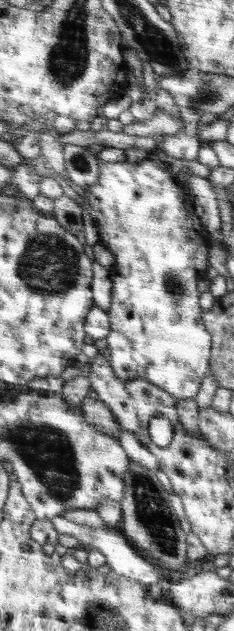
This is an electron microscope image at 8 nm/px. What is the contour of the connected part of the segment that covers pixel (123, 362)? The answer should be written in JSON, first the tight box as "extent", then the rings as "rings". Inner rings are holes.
{"extent":[79,158,212,398],"rings":[[[150,158],[137,163],[109,163],[99,160],[97,182],[83,187],[85,195],[79,197],[85,214],[92,217],[98,241],[113,256],[108,276],[111,279],[111,307],[108,316],[110,332],[105,351],[113,373],[120,381],[143,378],[173,394],[176,398],[195,398],[203,378],[209,370],[212,347],[211,334],[203,326],[199,306],[199,280],[207,278],[211,235],[194,211],[184,184]]]}

